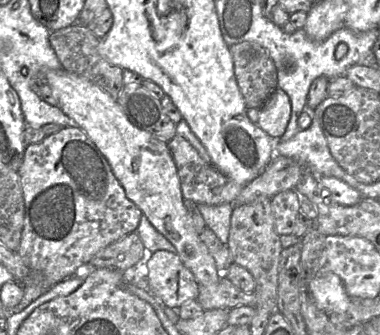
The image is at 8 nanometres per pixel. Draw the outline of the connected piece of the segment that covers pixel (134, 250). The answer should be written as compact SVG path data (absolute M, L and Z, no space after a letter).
M136 231L132 232L96 253L89 261L89 270L111 268L125 271L142 258L144 248Z

